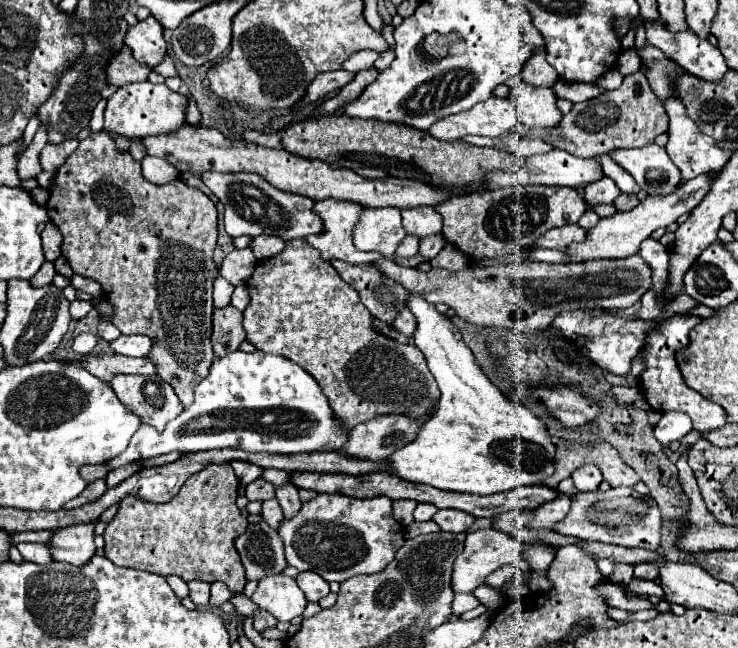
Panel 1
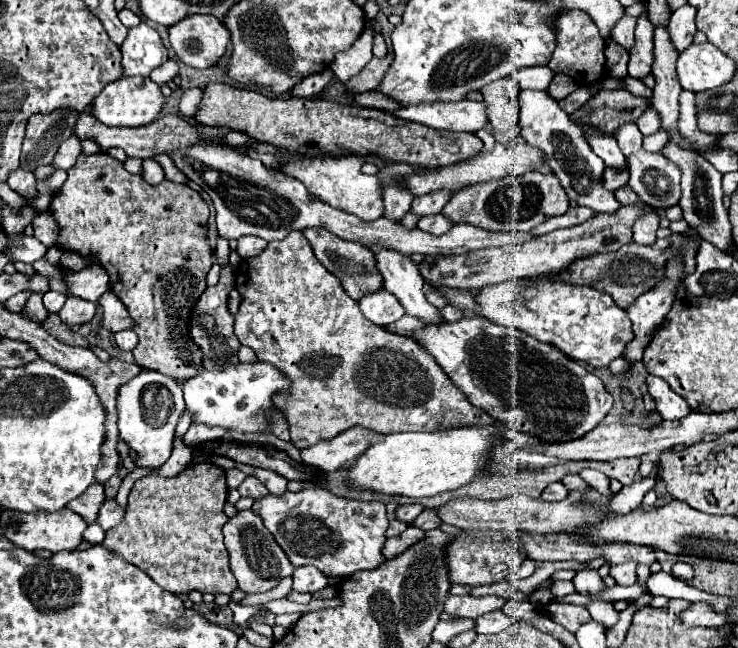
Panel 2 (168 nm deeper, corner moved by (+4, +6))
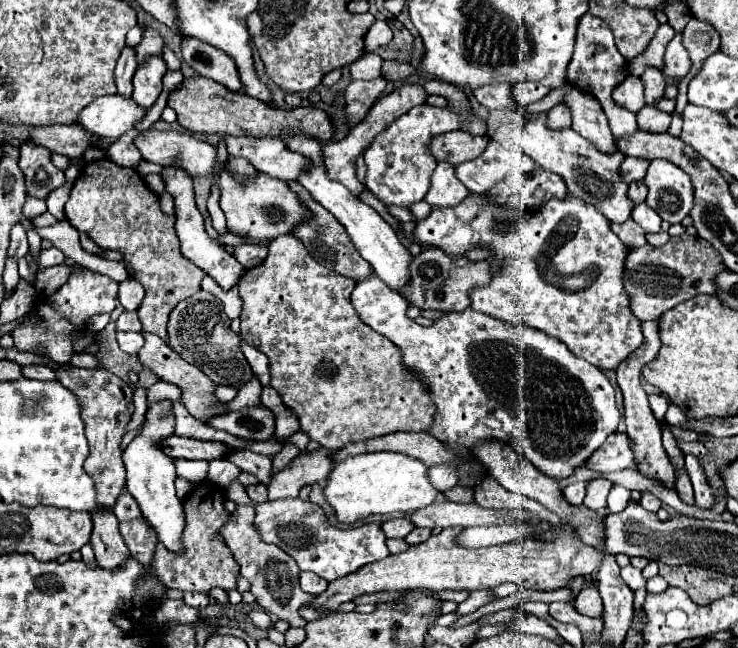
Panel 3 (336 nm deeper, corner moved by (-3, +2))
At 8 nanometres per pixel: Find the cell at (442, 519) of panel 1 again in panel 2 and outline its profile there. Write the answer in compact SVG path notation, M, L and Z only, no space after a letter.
M425 509L411 525L419 527L419 529L423 529L423 531L429 531L429 529L437 529L441 523L443 523L443 521L441 521L441 517L437 515L435 509Z

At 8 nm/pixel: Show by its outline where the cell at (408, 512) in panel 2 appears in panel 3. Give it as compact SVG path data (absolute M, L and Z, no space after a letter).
M400 517L400 519L392 519L392 521L382 523L382 531L386 533L386 537L404 539L412 531L412 525L408 525L408 521L404 521L404 517Z

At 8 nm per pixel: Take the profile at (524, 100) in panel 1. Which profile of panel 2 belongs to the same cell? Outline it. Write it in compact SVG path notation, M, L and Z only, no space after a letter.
M521 89L519 91L519 125L523 129L523 139L541 149L549 157L549 167L557 173L561 185L565 187L571 201L583 207L601 211L617 211L619 201L615 195L601 185L601 173L605 169L603 161L591 151L587 139L583 139L581 127L571 123L569 115L559 107L559 103L547 91Z

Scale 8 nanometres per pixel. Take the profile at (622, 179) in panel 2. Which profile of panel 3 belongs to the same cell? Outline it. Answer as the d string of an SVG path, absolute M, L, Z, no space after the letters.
M626 157L620 165L620 175L624 175L624 181L626 183L632 183L632 181L642 181L644 175L646 175L646 169L648 169L650 161L648 159L632 159L632 157Z

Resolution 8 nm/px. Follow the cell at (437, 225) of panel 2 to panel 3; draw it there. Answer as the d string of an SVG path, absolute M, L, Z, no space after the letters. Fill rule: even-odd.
M470 193L458 205L436 207L426 219L416 221L414 239L422 247L436 247L452 257L466 255L476 247L490 247L490 259L494 261L492 273L496 275L488 285L472 289L470 307L500 321L528 325L552 337L558 337L574 355L588 359L600 369L616 369L620 361L624 361L644 341L640 321L630 311L630 297L622 281L624 261L630 249L610 229L610 221L604 215L578 197L552 197L544 205L540 205L540 209L526 211L522 219L520 211L512 211L508 209L508 205L496 205L486 195ZM522 221L524 229L518 229Z

